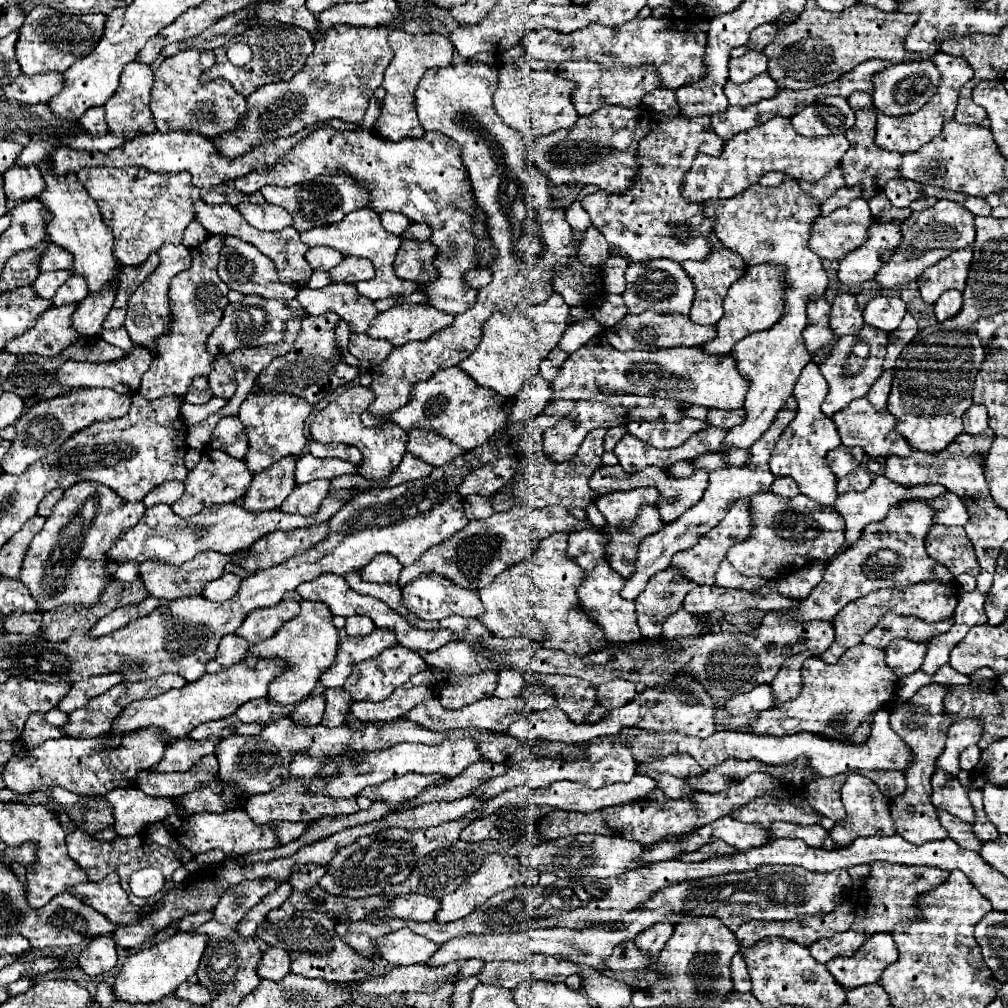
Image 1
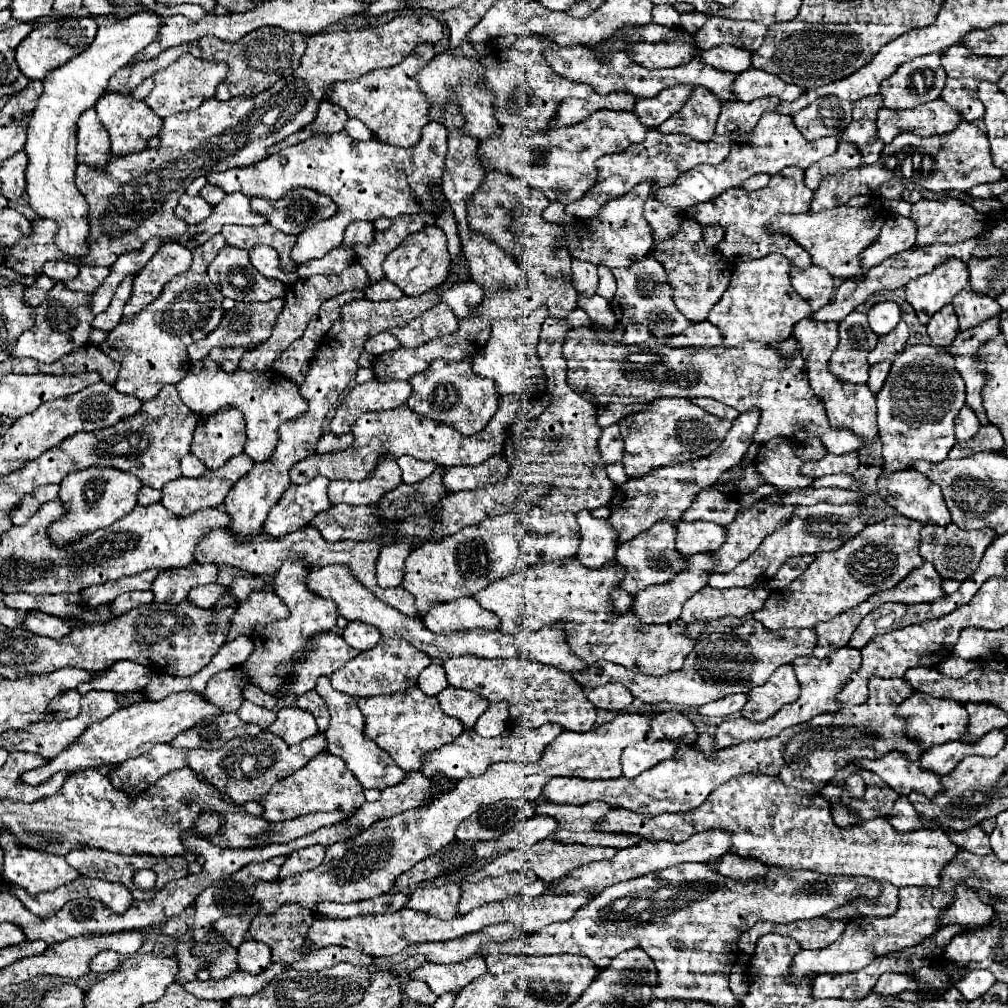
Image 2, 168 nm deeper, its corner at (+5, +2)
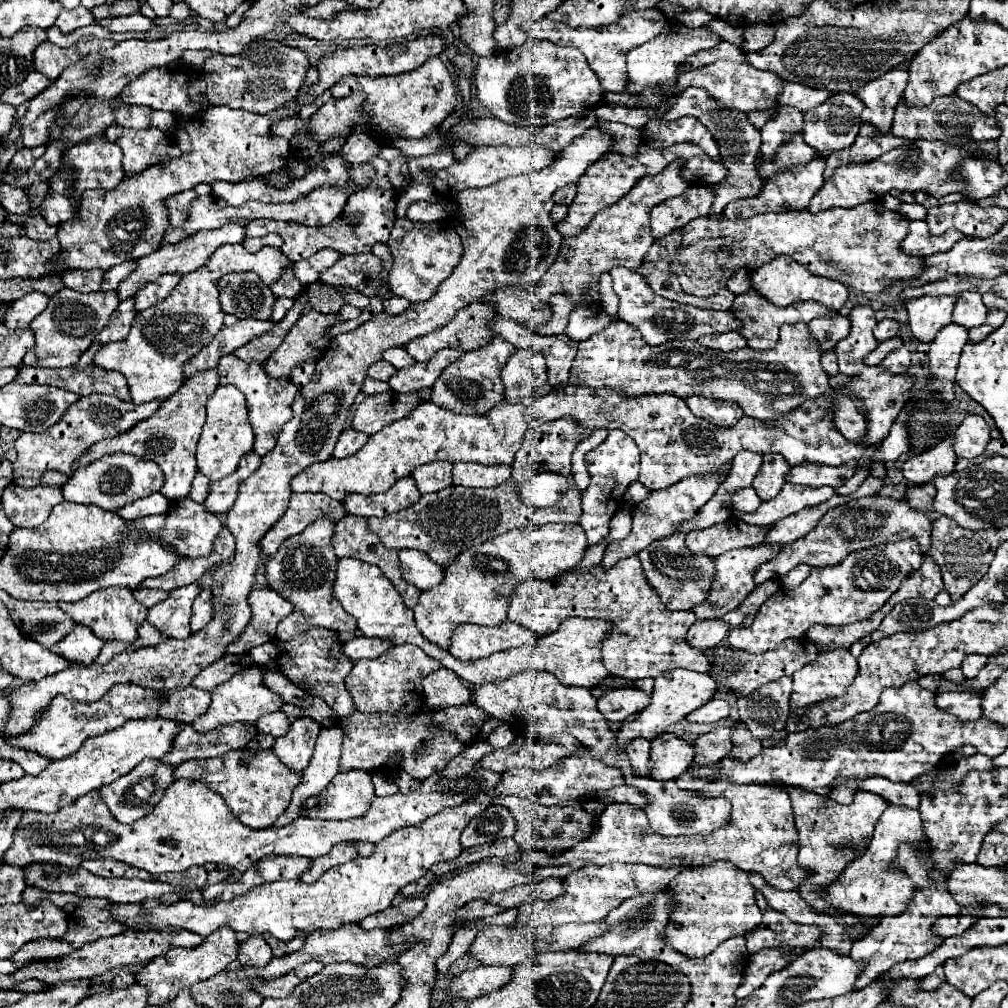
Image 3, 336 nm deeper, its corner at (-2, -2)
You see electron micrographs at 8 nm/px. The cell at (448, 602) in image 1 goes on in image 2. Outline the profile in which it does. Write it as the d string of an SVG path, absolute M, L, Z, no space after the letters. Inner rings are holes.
M459 598L429 610L423 624L435 634L451 634L463 630L499 630L499 618L481 608L475 598Z

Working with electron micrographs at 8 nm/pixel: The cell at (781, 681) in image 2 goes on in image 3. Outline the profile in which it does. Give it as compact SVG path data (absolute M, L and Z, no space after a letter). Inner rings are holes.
M786 676L760 686L748 698L738 698L740 722L746 724L754 738L764 740L786 728L786 720L790 716L790 692L792 678Z

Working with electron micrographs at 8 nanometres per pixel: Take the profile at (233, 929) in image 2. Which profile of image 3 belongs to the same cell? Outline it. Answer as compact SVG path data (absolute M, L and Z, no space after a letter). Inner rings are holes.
M220 928L216 932L212 932L210 936L204 938L204 942L196 948L172 948L168 954L154 958L148 966L144 966L138 974L136 980L138 982L146 982L146 986L150 986L150 1004L162 1004L168 1002L170 998L174 998L174 994L178 994L178 990L182 988L190 988L200 980L212 978L218 972L222 972L232 960L238 958L238 948L240 948L240 940L238 934L230 928Z

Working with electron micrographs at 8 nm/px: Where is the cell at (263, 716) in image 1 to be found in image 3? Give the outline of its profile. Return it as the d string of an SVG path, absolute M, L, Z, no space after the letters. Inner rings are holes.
M270 712L270 714L264 714L264 716L258 720L256 726L258 726L260 732L278 738L278 736L286 734L286 730L290 728L290 722L288 722L286 714L282 714L282 712Z

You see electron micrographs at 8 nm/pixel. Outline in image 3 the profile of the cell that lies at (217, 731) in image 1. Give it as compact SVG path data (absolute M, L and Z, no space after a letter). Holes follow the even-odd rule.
M244 722L218 726L216 730L210 730L204 734L196 732L192 726L186 726L178 732L178 738L174 740L172 750L162 760L172 766L178 766L192 758L222 756L230 750L244 748L256 734L258 734L258 728Z

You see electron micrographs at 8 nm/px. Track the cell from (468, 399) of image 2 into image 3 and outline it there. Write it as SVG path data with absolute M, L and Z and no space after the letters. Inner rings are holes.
M494 338L486 346L466 352L438 376L438 380L430 388L432 390L430 402L456 414L478 414L478 416L488 414L496 406L496 402L504 400L504 384L500 378L500 370L512 352L514 346L502 338Z

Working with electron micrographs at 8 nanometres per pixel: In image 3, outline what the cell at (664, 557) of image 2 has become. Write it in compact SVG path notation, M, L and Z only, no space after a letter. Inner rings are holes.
M672 534L668 538L654 540L648 548L638 554L648 584L656 590L668 610L690 610L702 598L714 580L714 558L704 554L686 554L684 534Z

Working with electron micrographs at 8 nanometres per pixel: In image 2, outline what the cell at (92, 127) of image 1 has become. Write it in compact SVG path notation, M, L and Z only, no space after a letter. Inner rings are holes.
M95 108L83 112L77 130L77 164L87 164L93 170L105 168L111 160L111 140L103 130Z

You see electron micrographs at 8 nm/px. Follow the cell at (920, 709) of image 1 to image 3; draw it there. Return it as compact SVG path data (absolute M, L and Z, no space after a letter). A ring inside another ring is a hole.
M946 692L936 696L936 706L958 716L962 722L972 722L980 718L980 696L974 696L970 692Z

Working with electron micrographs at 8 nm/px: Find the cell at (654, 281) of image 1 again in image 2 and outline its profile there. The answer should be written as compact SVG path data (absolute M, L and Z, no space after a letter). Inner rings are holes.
M645 256L643 260L635 262L629 268L615 268L611 270L617 282L615 298L611 300L611 308L621 324L645 324L653 336L671 336L681 334L691 322L679 314L671 300L671 288L665 280L665 268L651 256Z

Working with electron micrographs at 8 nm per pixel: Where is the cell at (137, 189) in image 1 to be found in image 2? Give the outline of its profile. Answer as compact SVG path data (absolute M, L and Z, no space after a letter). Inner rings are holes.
M397 16L377 28L323 32L307 38L307 50L301 66L289 80L279 80L275 86L253 98L231 98L219 102L209 98L193 112L181 112L163 120L161 146L127 158L111 158L103 170L77 166L75 184L89 202L89 248L85 258L67 258L55 246L55 222L33 220L33 232L21 238L9 252L5 266L29 276L43 268L49 260L65 260L77 266L111 266L121 254L139 250L149 238L179 238L187 232L187 224L173 212L179 196L197 178L211 172L251 166L265 160L267 148L307 126L319 102L325 98L325 88L333 82L349 82L377 68L397 66L417 44L437 44L443 38L443 26L433 16Z

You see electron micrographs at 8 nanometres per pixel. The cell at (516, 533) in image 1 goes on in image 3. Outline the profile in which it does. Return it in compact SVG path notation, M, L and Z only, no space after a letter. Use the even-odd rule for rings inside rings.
M578 522L514 528L498 538L476 544L464 550L444 568L444 580L438 586L420 592L418 606L414 608L416 626L424 638L444 648L450 646L452 628L462 622L498 626L502 620L506 620L508 600L514 586L518 586L522 580L554 578L576 568L582 562L586 548L588 542Z

